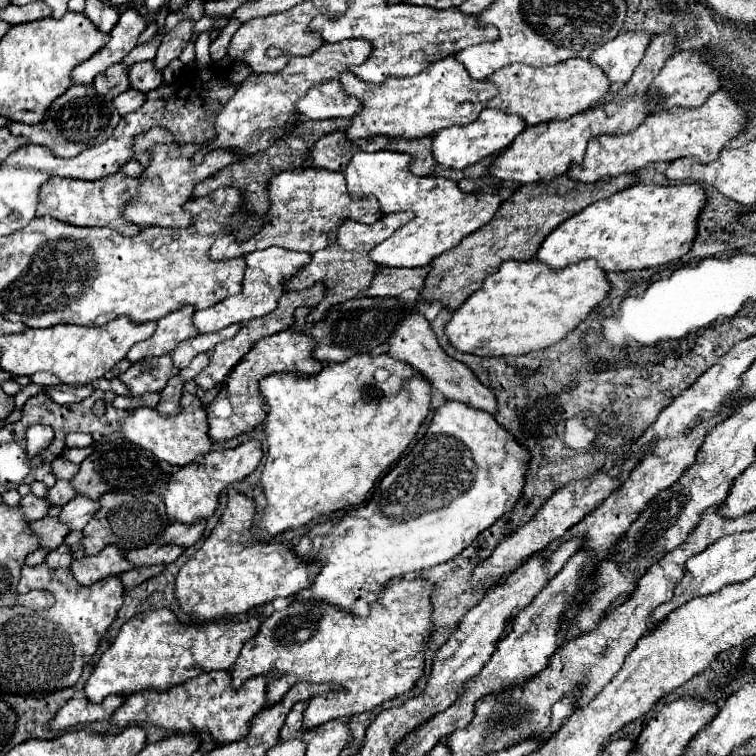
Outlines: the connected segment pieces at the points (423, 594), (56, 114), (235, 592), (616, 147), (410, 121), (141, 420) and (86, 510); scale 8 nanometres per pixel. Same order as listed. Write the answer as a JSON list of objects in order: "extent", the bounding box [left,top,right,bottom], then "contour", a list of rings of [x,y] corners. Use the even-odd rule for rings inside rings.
[{"extent":[231,579,433,729],"contour":[[[393,579],[383,587],[379,595],[381,597],[371,603],[371,613],[367,617],[353,617],[337,607],[325,607],[323,603],[291,603],[283,611],[275,611],[261,623],[259,633],[245,641],[241,655],[237,657],[237,663],[231,671],[231,687],[239,689],[249,677],[279,671],[281,677],[271,677],[267,683],[267,705],[277,703],[281,695],[285,695],[299,679],[309,679],[311,683],[333,683],[335,687],[341,687],[323,695],[315,695],[307,701],[303,713],[305,729],[313,729],[331,719],[343,719],[371,711],[383,701],[409,691],[423,675],[423,647],[433,629],[429,601],[431,585],[421,579]]]},{"extent":[7,85,121,157],"contour":[[[73,85],[61,97],[57,97],[51,103],[51,107],[47,109],[41,123],[23,125],[23,123],[11,121],[7,125],[7,129],[13,135],[21,135],[21,137],[25,137],[27,141],[31,141],[35,145],[47,147],[53,155],[75,157],[87,147],[95,147],[95,145],[105,143],[111,137],[113,129],[117,127],[119,119],[121,119],[121,115],[115,111],[113,103],[109,99],[101,99],[95,93],[93,85]]]},{"extent":[173,489,319,623],"contour":[[[229,489],[227,507],[225,507],[225,513],[219,517],[219,523],[213,527],[211,535],[205,539],[201,549],[189,559],[189,563],[179,569],[179,575],[175,577],[173,593],[181,611],[187,613],[191,621],[203,623],[203,621],[217,621],[217,619],[243,615],[257,605],[271,603],[277,597],[291,597],[301,589],[307,589],[307,579],[317,575],[319,569],[315,565],[305,565],[301,559],[297,559],[291,547],[283,547],[281,543],[255,541],[253,537],[249,537],[249,527],[253,517],[255,517],[253,501],[237,493],[235,489]]]},{"extent":[567,91,747,183],"contour":[[[725,91],[713,93],[699,109],[673,109],[649,115],[637,129],[623,135],[599,135],[587,145],[581,165],[573,167],[567,177],[579,183],[595,183],[643,169],[649,163],[675,161],[681,157],[697,157],[701,163],[713,161],[719,151],[741,133],[747,117],[743,109],[729,99]]]},{"extent":[339,57,497,141],"contour":[[[445,57],[415,77],[387,79],[383,85],[363,83],[353,73],[343,73],[339,81],[345,95],[355,97],[361,103],[359,111],[349,117],[349,127],[345,129],[345,135],[351,141],[375,135],[389,139],[417,139],[451,125],[467,125],[479,117],[485,107],[483,103],[497,93],[493,85],[471,79],[467,69],[459,65],[455,57]]]},{"extent":[119,395,211,465],"contour":[[[197,395],[181,397],[181,411],[171,417],[161,417],[155,409],[139,407],[127,419],[119,421],[119,435],[155,455],[159,461],[167,461],[169,465],[191,465],[203,463],[203,455],[211,451],[211,441],[207,437],[207,413],[199,403]]]},{"extent":[59,497,99,531],"contour":[[[75,497],[61,509],[59,521],[65,523],[69,531],[81,531],[97,513],[97,509],[99,509],[97,501],[91,501],[87,497]]]}]

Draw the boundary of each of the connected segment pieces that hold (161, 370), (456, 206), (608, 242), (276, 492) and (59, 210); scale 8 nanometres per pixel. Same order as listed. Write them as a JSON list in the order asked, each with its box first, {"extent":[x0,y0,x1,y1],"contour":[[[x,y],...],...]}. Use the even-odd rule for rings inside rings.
[{"extent":[119,357,179,397],"contour":[[[147,357],[139,363],[133,363],[125,373],[119,375],[119,379],[127,385],[131,397],[139,397],[149,391],[161,391],[171,375],[175,375],[179,369],[173,365],[171,369],[171,357]]]},{"extent":[343,151,501,267],"contour":[[[355,151],[343,175],[353,197],[375,197],[381,213],[413,211],[415,219],[399,227],[389,239],[371,249],[371,259],[385,267],[427,267],[437,255],[459,245],[459,241],[491,221],[501,197],[495,193],[463,193],[455,181],[443,177],[417,177],[409,171],[411,155],[395,151]]]},{"extent":[535,183,705,273],"contour":[[[635,183],[563,221],[545,237],[535,259],[551,269],[563,269],[575,261],[591,257],[605,273],[665,265],[683,257],[691,249],[697,217],[703,205],[705,191],[699,185],[659,187]]]},{"extent":[257,355,431,537],"contour":[[[355,355],[343,363],[327,365],[313,377],[299,379],[291,373],[275,373],[259,383],[261,397],[267,405],[265,435],[269,441],[267,463],[261,475],[263,495],[267,499],[265,513],[257,529],[275,537],[287,529],[307,525],[311,519],[333,513],[347,505],[361,505],[375,485],[377,477],[387,473],[395,459],[407,449],[419,425],[429,413],[431,387],[409,365],[391,359],[389,355]],[[387,369],[389,379],[377,381],[375,371]]]},{"extent":[37,173,141,237],"contour":[[[123,173],[107,175],[97,181],[79,181],[79,179],[61,179],[55,177],[47,183],[43,183],[39,191],[39,207],[37,207],[37,217],[53,217],[61,219],[63,223],[69,225],[79,225],[79,227],[109,227],[119,231],[125,237],[133,237],[141,231],[141,227],[127,223],[121,217],[121,209],[125,203],[135,199],[137,195],[137,179],[127,177]]]}]

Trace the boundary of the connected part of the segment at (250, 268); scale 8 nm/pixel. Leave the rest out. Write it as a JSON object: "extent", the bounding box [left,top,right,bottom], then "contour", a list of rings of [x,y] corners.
{"extent":[193,247,309,333],"contour":[[[267,247],[263,251],[253,251],[243,255],[245,259],[245,277],[243,277],[243,291],[239,295],[231,295],[225,301],[213,305],[211,309],[203,309],[203,311],[195,311],[193,315],[193,325],[199,333],[213,333],[213,331],[221,331],[227,325],[233,323],[247,323],[249,319],[255,319],[259,315],[267,315],[277,307],[277,299],[283,293],[283,279],[291,277],[295,271],[299,271],[307,261],[309,261],[309,253],[295,253],[295,251],[287,251],[287,249],[279,249],[279,247]]]}

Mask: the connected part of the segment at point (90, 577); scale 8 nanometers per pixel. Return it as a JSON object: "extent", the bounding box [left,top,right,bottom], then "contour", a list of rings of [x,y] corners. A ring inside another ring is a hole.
{"extent":[69,545,133,585],"contour":[[[107,545],[97,555],[85,555],[83,559],[73,561],[69,569],[79,585],[93,585],[109,575],[121,575],[133,569],[133,565],[123,557],[121,549]]]}

